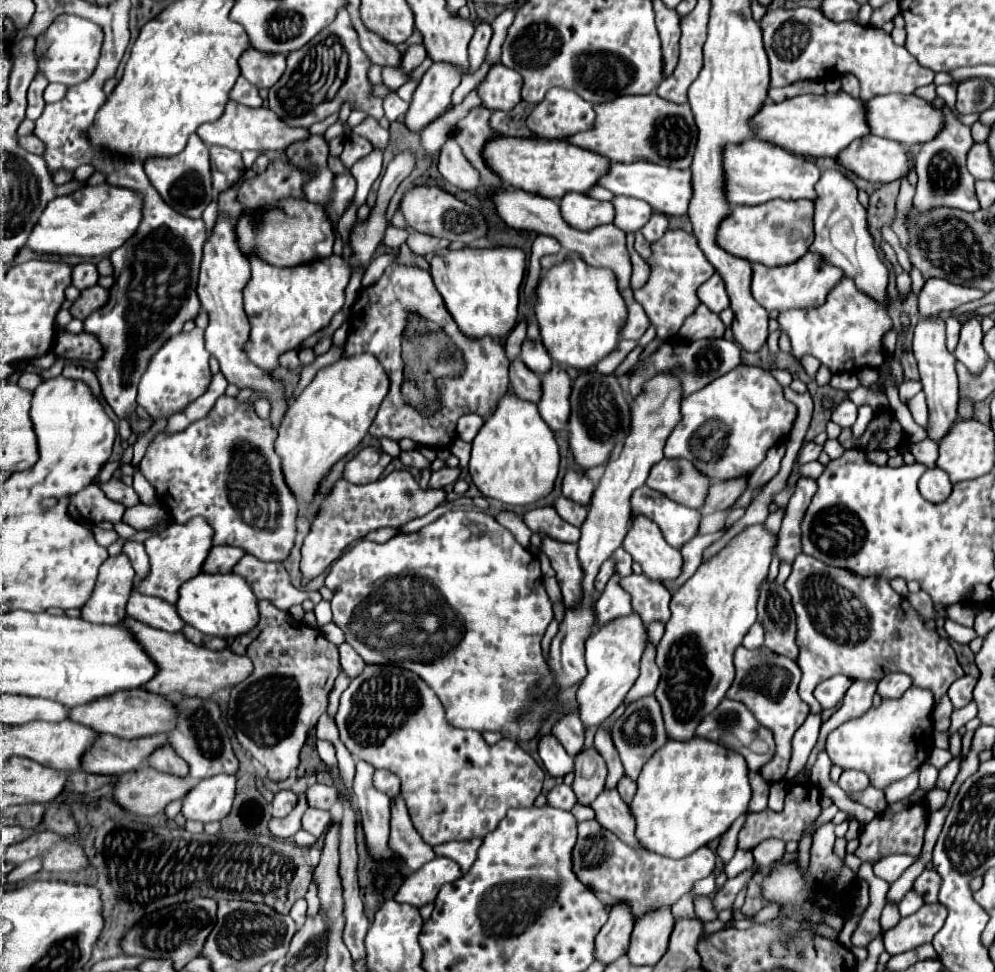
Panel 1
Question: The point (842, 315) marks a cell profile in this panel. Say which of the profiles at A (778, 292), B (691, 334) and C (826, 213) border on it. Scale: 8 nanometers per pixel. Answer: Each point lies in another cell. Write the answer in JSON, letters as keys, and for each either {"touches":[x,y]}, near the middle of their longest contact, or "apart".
{"A":{"touches":[815,307]},"B":"apart","C":{"touches":[863,291]}}

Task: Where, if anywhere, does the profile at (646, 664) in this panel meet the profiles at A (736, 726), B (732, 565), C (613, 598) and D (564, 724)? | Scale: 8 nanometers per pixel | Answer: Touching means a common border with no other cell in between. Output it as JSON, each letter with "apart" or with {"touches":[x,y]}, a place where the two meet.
{"A":"apart","B":{"touches":[659,670]},"C":"apart","D":"apart"}

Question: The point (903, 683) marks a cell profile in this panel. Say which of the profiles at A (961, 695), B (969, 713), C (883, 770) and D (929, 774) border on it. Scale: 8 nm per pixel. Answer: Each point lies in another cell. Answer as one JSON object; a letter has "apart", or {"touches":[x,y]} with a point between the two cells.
{"A":"apart","B":"apart","C":{"touches":[897,697]},"D":"apart"}

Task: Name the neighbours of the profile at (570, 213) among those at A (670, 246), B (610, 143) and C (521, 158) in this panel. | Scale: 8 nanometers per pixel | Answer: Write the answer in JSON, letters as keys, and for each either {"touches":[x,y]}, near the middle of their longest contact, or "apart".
{"A":"apart","B":"apart","C":{"touches":[572,192]}}

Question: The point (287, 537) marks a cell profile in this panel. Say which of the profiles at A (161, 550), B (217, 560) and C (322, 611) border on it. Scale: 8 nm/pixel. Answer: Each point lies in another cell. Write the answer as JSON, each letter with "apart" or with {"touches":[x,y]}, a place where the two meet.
{"A":{"touches":[204,519]},"B":{"touches":[231,546]},"C":"apart"}

